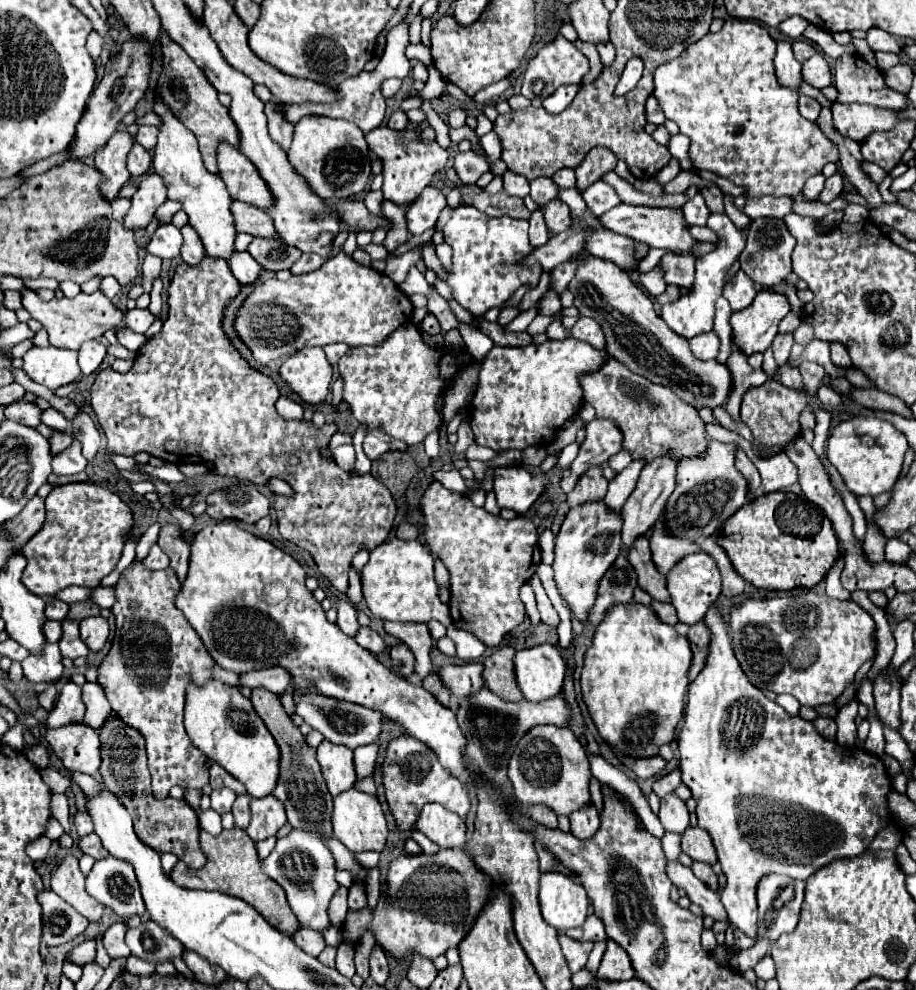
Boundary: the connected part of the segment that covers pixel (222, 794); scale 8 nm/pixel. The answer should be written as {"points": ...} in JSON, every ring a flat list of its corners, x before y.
{"points":[[214,789,210,797,212,797,212,809,220,815,231,812,233,803,236,801,236,793,232,789]]}

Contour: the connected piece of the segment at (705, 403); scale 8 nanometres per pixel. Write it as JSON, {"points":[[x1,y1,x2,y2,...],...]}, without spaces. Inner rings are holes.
{"points":[[588,257,586,263,580,265,580,269,576,271,574,279,568,283,568,289,574,293,574,305,578,307,578,311,586,317,592,317,602,327,606,335,608,353,616,361,626,365,630,371,658,385,666,385,680,399,694,405,696,409,702,409,702,407,714,409,726,401,730,383,732,383,730,371,726,365,714,359,712,361,696,359,688,347,688,339,670,329,666,331,664,345,652,345,652,339,642,335,642,331,650,329,650,321,638,319,638,317,628,321,628,311,654,311,654,305,650,297,646,297,646,293,618,265,600,257],[612,295,616,295,614,301,612,301]]}

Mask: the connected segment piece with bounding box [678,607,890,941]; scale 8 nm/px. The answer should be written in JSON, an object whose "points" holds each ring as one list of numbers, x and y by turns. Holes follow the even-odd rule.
{"points":[[710,607,704,621,712,631,710,655,700,675,688,687,684,723,678,735,680,771,682,781,690,787,692,797,698,803,698,825,710,833,722,871,728,875,728,883,722,891,722,903,728,911,728,919,734,927,756,941,756,883,760,877,784,871,784,875,792,879,806,879,810,873,834,859,860,855,872,843,874,835,888,825,890,813,886,795,890,793,890,777,877,756,840,747,836,741,824,739,810,721,790,717,778,703,770,701,740,669,730,645,728,625,720,617,718,609],[786,781,798,781,794,797,788,793,784,797,782,785,786,785]]}

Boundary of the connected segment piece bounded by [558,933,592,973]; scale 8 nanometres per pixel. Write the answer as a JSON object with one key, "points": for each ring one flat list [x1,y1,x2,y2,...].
{"points":[[558,933,558,943,562,947,562,953,568,961,568,967,572,973,580,971,586,967,586,961,588,961,588,955,592,951,592,945,590,943,580,943,580,941,574,941,570,939,568,935,564,933]]}

